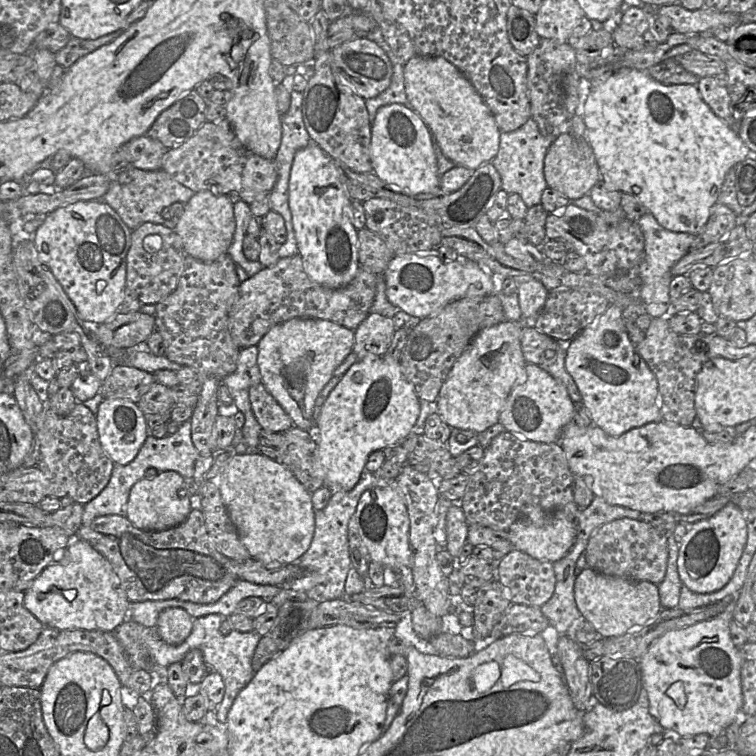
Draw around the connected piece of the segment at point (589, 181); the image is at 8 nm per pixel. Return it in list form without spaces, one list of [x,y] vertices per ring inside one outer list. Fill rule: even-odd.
[[[562,133],[556,137],[544,159],[544,176],[547,186],[567,197],[569,201],[589,194],[600,180],[600,170],[587,139],[571,133]]]

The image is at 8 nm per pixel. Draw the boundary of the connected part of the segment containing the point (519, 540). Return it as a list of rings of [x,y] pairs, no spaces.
[[[555,511],[541,526],[532,525],[520,518],[510,526],[508,533],[509,541],[515,549],[538,560],[554,563],[572,548],[577,524],[563,511]]]

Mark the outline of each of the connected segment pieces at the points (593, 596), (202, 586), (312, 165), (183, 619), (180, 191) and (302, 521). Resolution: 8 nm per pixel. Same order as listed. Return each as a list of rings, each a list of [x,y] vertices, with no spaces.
[[[590,567],[577,574],[574,598],[582,617],[603,639],[620,637],[641,628],[655,619],[662,610],[658,585],[649,581],[608,576]]]
[[[192,509],[180,525],[164,531],[142,531],[123,516],[106,515],[81,526],[76,535],[89,543],[112,566],[119,577],[130,603],[178,599],[198,604],[210,604],[220,599],[238,578],[230,570],[230,559],[218,551],[207,531],[203,513]]]
[[[310,142],[296,152],[288,191],[295,238],[306,274],[329,288],[346,286],[360,267],[357,229],[352,224],[352,200],[331,157],[319,145]]]
[[[170,607],[161,611],[155,628],[164,642],[176,646],[190,635],[193,620],[193,617],[184,609]]]
[[[129,166],[125,169],[116,170],[116,172],[119,171],[128,172],[131,182],[129,184],[111,182],[102,200],[117,212],[126,226],[133,231],[143,223],[149,222],[174,230],[177,220],[163,219],[161,217],[162,210],[176,202],[186,204],[195,193],[162,170],[145,171]]]
[[[235,454],[222,471],[219,489],[229,518],[251,558],[262,563],[298,564],[298,559],[308,550],[314,535],[315,510],[311,494],[288,468],[260,454]]]

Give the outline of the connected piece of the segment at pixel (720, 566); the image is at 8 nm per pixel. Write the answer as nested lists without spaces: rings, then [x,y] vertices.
[[[728,503],[711,517],[688,525],[688,530],[679,543],[677,570],[684,586],[695,593],[713,593],[722,589],[731,579],[747,542],[745,513],[734,503]]]

